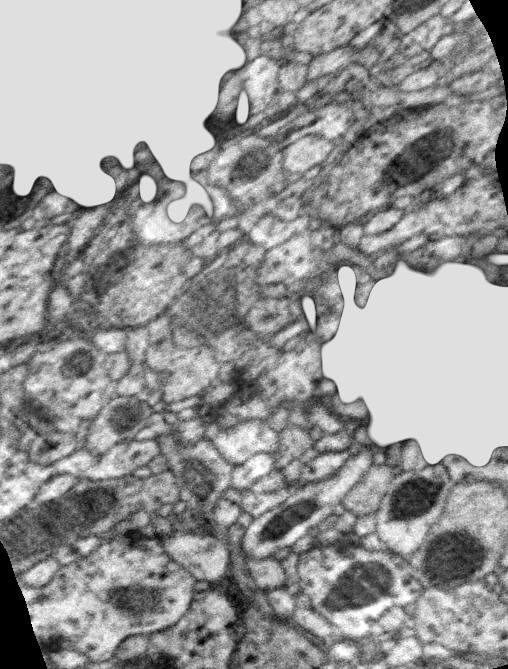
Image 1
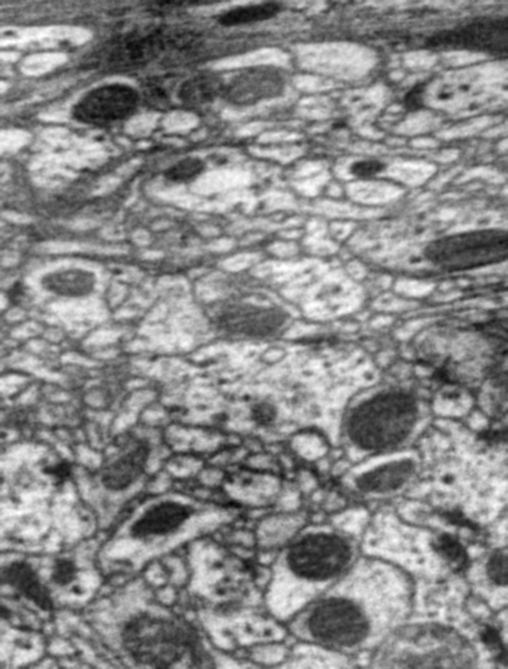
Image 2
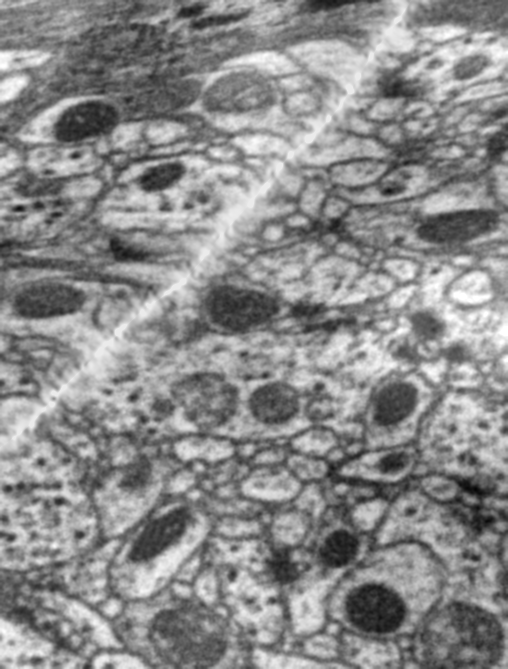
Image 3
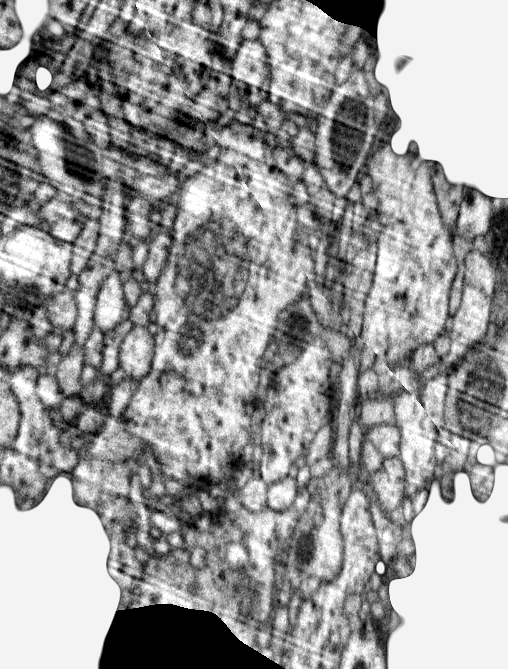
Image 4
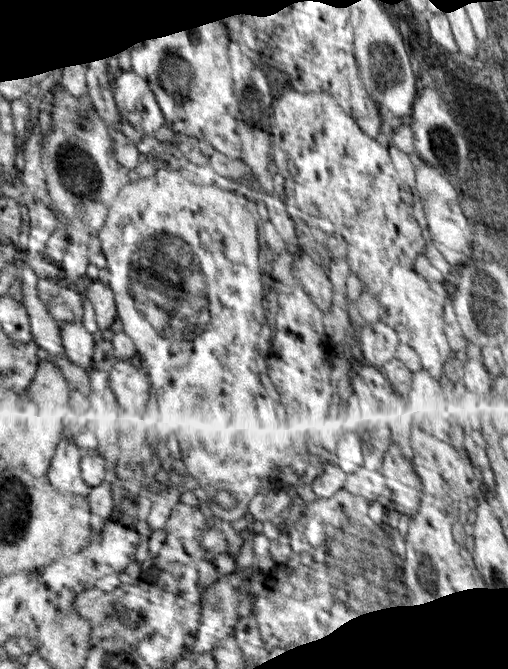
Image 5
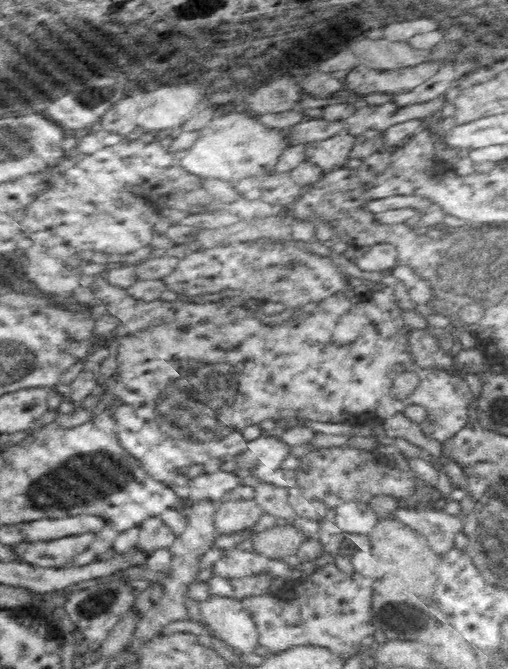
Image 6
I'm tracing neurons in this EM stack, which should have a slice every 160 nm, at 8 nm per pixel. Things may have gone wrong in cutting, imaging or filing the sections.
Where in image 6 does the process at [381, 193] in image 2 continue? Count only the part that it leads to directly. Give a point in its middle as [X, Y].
[333, 153]

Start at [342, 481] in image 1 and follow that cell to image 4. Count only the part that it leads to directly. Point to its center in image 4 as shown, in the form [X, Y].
[71, 163]

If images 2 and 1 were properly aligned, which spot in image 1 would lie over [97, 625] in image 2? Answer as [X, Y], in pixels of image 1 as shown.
[241, 665]

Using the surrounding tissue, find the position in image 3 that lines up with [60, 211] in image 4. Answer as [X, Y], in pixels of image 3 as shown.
[190, 562]

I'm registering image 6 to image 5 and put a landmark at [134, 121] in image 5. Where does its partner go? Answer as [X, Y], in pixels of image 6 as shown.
[35, 418]

